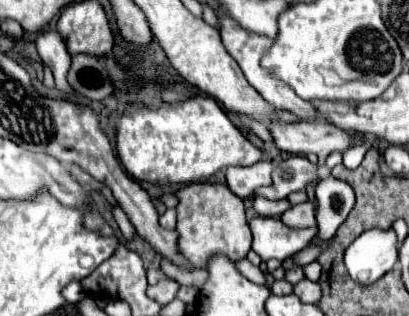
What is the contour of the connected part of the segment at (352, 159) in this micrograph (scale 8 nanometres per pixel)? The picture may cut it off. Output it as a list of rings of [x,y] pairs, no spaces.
[[[354,147],[354,149],[344,151],[344,165],[346,165],[348,169],[356,169],[356,167],[362,163],[362,159],[364,159],[366,149],[368,149],[368,147]]]

